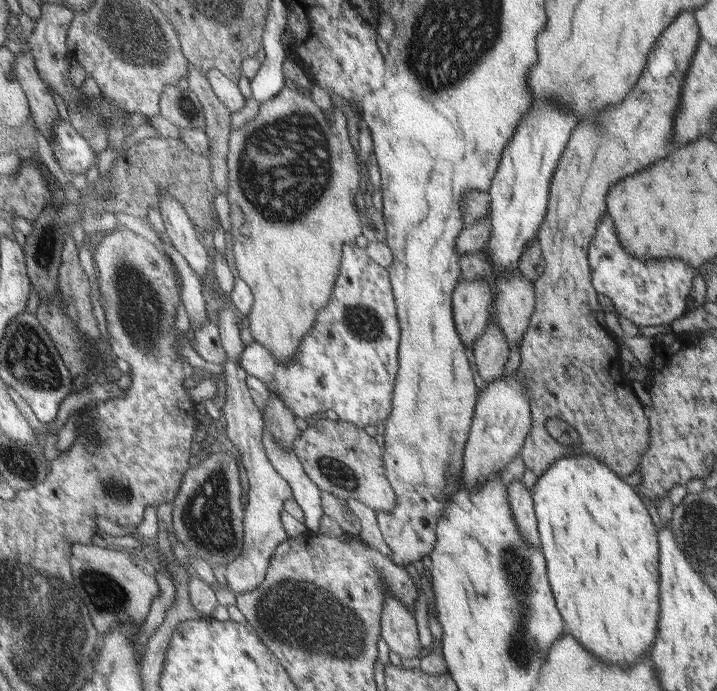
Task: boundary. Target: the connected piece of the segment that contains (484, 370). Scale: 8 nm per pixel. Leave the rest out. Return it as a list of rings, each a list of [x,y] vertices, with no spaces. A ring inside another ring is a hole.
[[[488,320],[484,334],[473,344],[473,354],[475,370],[486,385],[501,377],[509,348],[495,320]]]

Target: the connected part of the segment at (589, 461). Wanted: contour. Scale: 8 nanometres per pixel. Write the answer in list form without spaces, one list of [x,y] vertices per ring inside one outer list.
[[[581,455],[580,457],[563,457],[554,461],[537,479],[532,490],[532,507],[537,518],[537,532],[541,540],[541,550],[547,560],[547,580],[551,580],[551,592],[555,592],[555,604],[559,604],[559,614],[563,616],[563,624],[579,644],[587,648],[591,656],[595,656],[599,662],[607,666],[617,666],[619,670],[625,670],[627,664],[639,662],[647,650],[651,648],[651,642],[657,632],[657,614],[659,614],[659,598],[657,598],[657,541],[655,540],[655,527],[651,524],[651,518],[637,498],[633,490],[629,490],[627,484],[623,484],[620,478],[606,465],[601,464],[595,457]]]

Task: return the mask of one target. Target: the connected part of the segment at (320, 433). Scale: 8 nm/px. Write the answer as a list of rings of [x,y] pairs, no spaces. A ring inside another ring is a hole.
[[[315,418],[311,424],[301,428],[301,432],[294,438],[291,449],[297,457],[305,474],[313,481],[313,484],[321,492],[330,492],[333,496],[345,499],[358,500],[373,512],[389,512],[393,510],[393,502],[397,500],[393,496],[391,487],[385,478],[385,465],[381,464],[381,448],[375,444],[373,438],[365,436],[365,432],[345,421]]]

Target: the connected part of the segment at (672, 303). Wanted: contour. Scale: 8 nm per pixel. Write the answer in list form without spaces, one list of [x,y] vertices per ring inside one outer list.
[[[604,213],[589,244],[588,260],[595,290],[611,300],[617,316],[627,318],[636,327],[670,325],[677,316],[681,316],[685,310],[685,298],[689,294],[691,278],[699,274],[685,264],[665,264],[665,260],[643,264],[639,260],[633,260],[619,248],[607,213]]]

